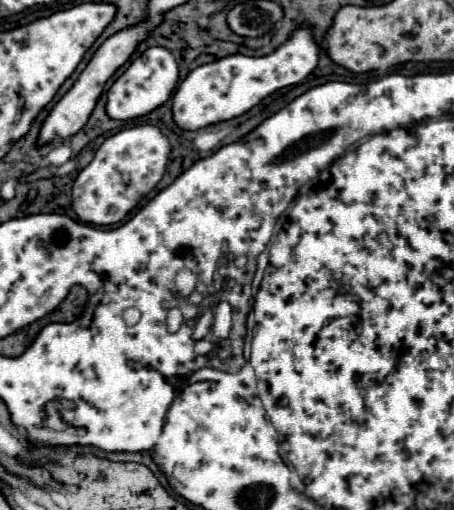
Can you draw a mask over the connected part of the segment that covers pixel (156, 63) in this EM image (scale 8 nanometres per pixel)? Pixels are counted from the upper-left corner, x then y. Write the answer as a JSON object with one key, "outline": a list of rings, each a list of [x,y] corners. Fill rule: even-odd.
{"outline":[[[147,48],[107,90],[105,110],[115,120],[131,120],[165,104],[178,85],[178,64],[167,48]]]}

